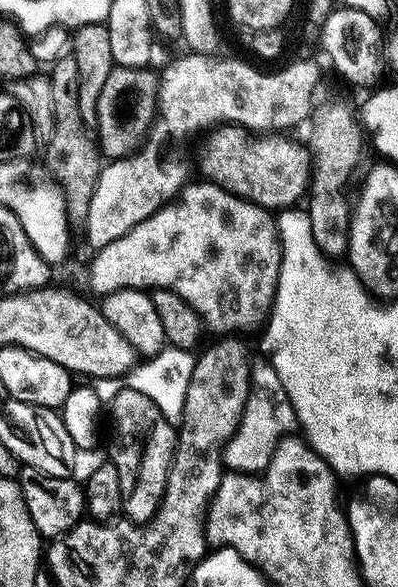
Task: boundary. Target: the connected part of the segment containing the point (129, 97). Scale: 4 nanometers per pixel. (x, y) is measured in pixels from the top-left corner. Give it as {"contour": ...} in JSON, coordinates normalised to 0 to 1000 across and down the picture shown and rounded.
{"contour":[[[302,111],[279,119],[274,135],[264,140],[239,215],[241,227],[249,225],[244,242],[251,257],[266,267],[286,267],[299,257],[342,261],[349,252],[347,235],[362,237],[372,230],[397,189],[402,136],[402,128],[382,119],[377,114],[334,116]]]}

